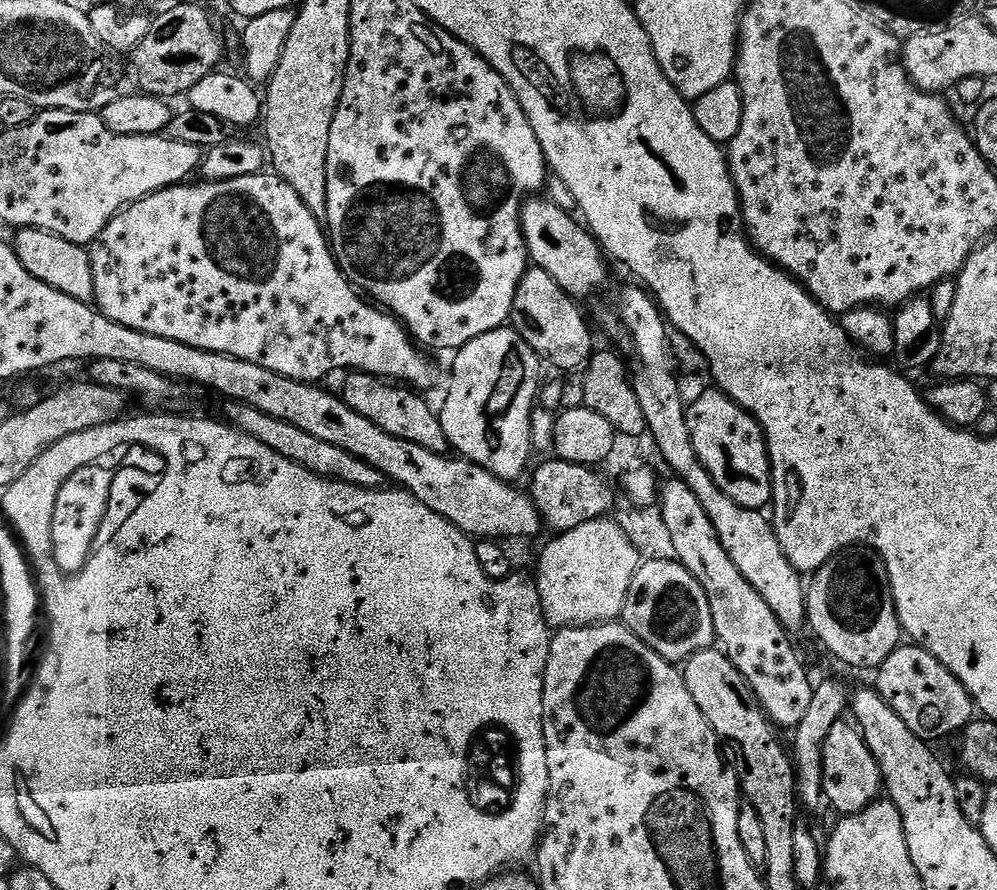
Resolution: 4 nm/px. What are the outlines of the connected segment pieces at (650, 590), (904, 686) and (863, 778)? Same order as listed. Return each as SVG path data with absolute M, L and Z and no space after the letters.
M672 558L645 559L641 563L626 594L622 623L659 656L673 662L687 662L694 654L717 643L714 614L710 614L706 590L690 570Z
M911 642L892 651L886 662L880 664L875 676L874 687L881 698L923 740L935 742L943 736L955 737L963 733L977 715L978 709L966 686L962 686L962 682L958 682L958 678L934 658L934 654Z
M844 723L830 726L830 734L826 734L824 743L824 800L832 803L841 817L866 810L882 792L880 767L874 754L870 754L859 731L851 723Z

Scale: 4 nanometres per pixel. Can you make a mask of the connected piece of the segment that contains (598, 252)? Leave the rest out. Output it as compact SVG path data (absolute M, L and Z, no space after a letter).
M529 199L520 214L531 263L546 270L546 274L550 274L550 278L554 278L554 282L558 282L558 286L562 286L569 296L581 298L594 295L608 280L609 261L599 240L573 213L563 212L559 203L547 204L540 199Z

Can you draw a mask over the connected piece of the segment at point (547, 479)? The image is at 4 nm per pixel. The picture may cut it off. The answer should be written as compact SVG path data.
M551 458L536 468L532 476L530 495L539 510L541 521L553 528L553 533L569 532L591 520L602 520L616 504L616 492L599 476L595 467Z

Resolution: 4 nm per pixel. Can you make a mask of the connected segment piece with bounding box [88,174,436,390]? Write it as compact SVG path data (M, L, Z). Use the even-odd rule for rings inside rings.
M259 174L212 183L192 183L185 182L176 184L172 188L163 188L128 205L114 218L110 218L102 234L98 234L98 238L92 240L88 253L90 266L94 270L94 304L103 316L110 318L110 322L118 322L142 334L170 338L174 342L182 342L198 350L217 352L223 356L233 356L239 360L254 362L274 374L291 380L300 380L303 384L324 382L320 380L326 379L331 372L340 372L339 374L364 372L368 376L375 376L385 382L403 382L413 390L425 390L424 388L435 386L435 366L423 356L425 353L417 347L404 325L395 316L373 306L357 291L352 281L345 276L339 264L336 263L336 258L332 254L332 245L321 221L316 219L313 212L306 210L306 202L302 202L302 198L298 198L298 194L290 190L287 182L275 174Z

